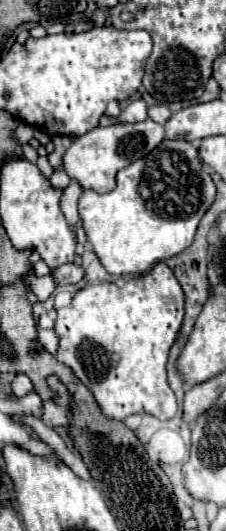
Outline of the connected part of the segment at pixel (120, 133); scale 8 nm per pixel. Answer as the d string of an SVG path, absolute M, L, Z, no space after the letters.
M144 119L140 123L114 123L108 127L96 127L80 135L64 153L64 169L70 179L76 179L82 189L92 189L96 193L108 193L116 187L116 173L136 159L146 157L154 147L162 143L166 135L164 125Z

